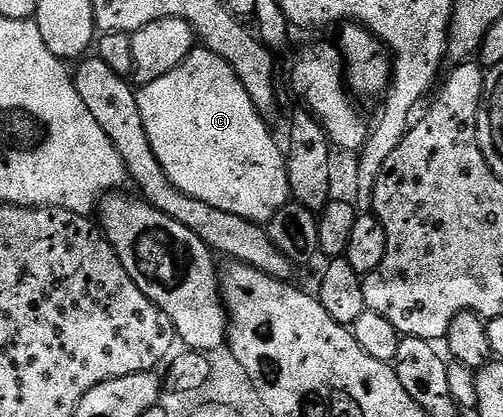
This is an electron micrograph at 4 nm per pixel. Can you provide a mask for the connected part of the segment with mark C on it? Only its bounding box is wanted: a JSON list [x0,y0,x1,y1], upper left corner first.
[137,48,291,224]

